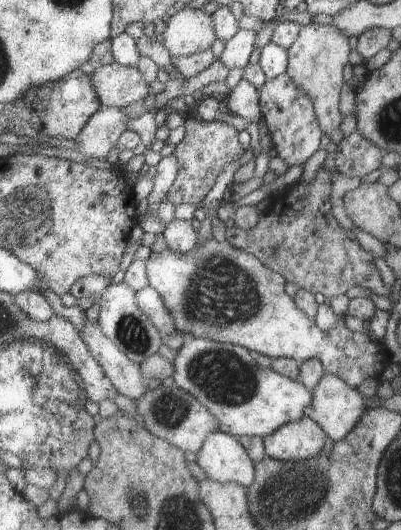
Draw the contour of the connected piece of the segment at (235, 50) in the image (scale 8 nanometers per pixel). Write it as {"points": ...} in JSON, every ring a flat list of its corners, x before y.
{"points":[[241,30,235,37,226,41,225,49,219,59,228,70,243,68,248,65,250,55,254,53,257,45,257,33]]}

